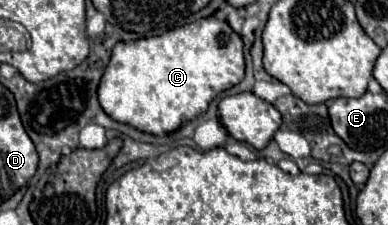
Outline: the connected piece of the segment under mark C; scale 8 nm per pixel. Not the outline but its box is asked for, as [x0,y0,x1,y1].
[98,16,244,136]

